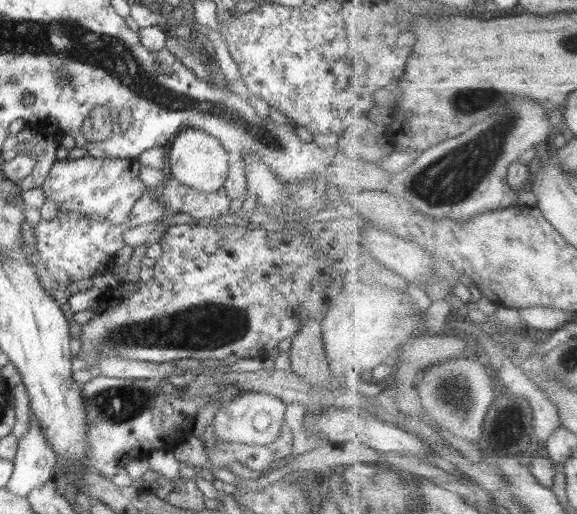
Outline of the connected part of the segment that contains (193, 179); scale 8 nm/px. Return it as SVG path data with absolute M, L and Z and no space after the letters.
M193 128L181 131L173 139L171 151L169 151L172 179L203 193L211 193L224 187L225 182L228 180L229 163L233 159L234 156L215 137Z

